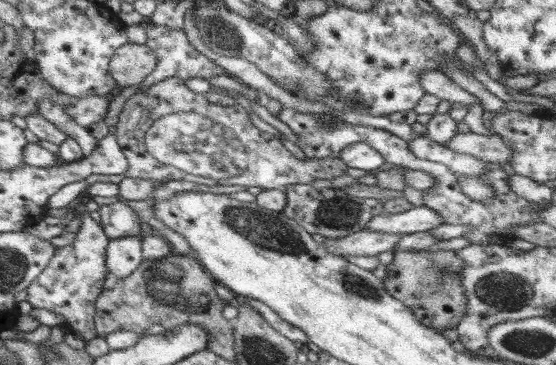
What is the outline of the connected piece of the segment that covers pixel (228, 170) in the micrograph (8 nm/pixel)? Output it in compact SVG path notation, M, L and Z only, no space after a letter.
M178 77L164 79L146 87L126 100L118 115L114 133L122 153L125 155L126 177L152 182L192 181L198 185L246 185L263 190L278 189L293 184L311 184L314 180L332 180L345 175L347 167L339 158L298 160L280 140L271 133L258 130L248 117L248 110L242 104L221 106L211 103L205 94L195 93Z

